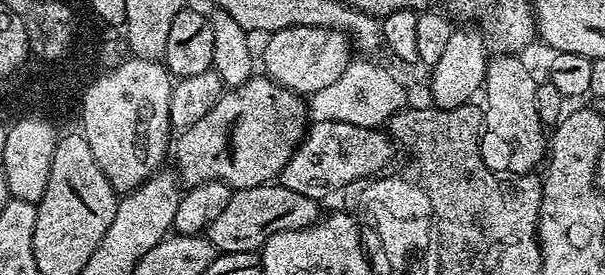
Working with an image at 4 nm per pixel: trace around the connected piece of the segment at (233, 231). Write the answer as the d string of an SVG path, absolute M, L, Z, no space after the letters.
M283 182L238 188L233 191L229 204L222 209L222 214L218 214L214 222L210 222L206 229L206 238L215 246L217 253L259 253L268 240L274 238L274 234L311 228L321 219L320 208L321 205L314 198L306 198L306 194L290 190Z

